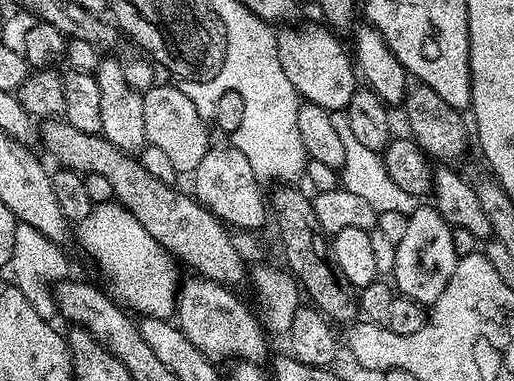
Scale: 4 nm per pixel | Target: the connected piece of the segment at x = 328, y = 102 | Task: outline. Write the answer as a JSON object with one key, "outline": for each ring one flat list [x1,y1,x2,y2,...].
{"outline":[[309,28,306,32,278,31,279,60,283,62,283,72,291,78,291,86,295,86,302,101,330,110,345,109,347,102,351,102,351,94,359,87,359,76,346,45,344,48,333,37,336,35,332,31,321,28]]}

